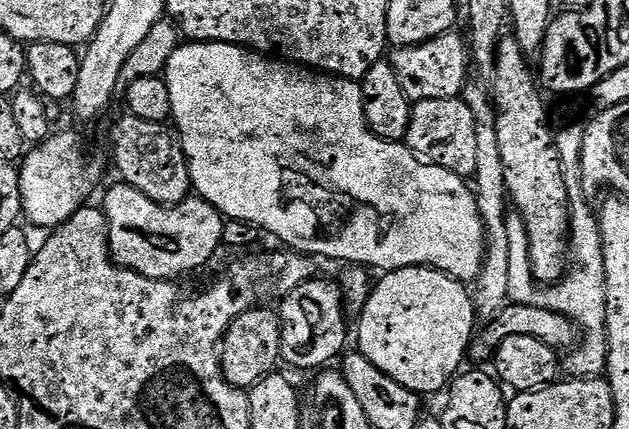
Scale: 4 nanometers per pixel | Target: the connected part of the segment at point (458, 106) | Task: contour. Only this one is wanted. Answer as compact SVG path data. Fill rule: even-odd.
M464 99L416 101L411 114L411 126L407 126L403 143L426 164L451 170L462 178L471 178L475 174L479 137L475 134L475 114L471 114Z

